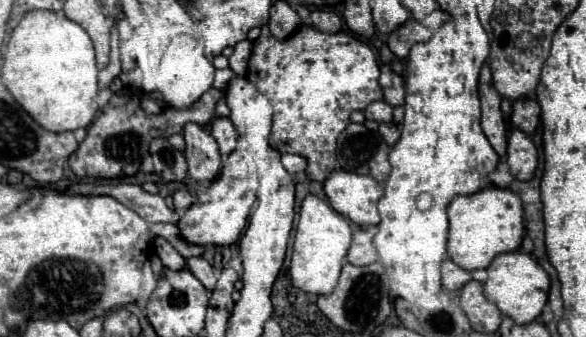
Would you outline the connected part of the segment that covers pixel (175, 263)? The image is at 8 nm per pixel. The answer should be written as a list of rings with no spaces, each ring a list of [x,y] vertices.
[[[157,238],[155,240],[155,250],[157,250],[157,256],[161,258],[163,266],[167,266],[171,270],[185,268],[185,258],[165,238]]]

